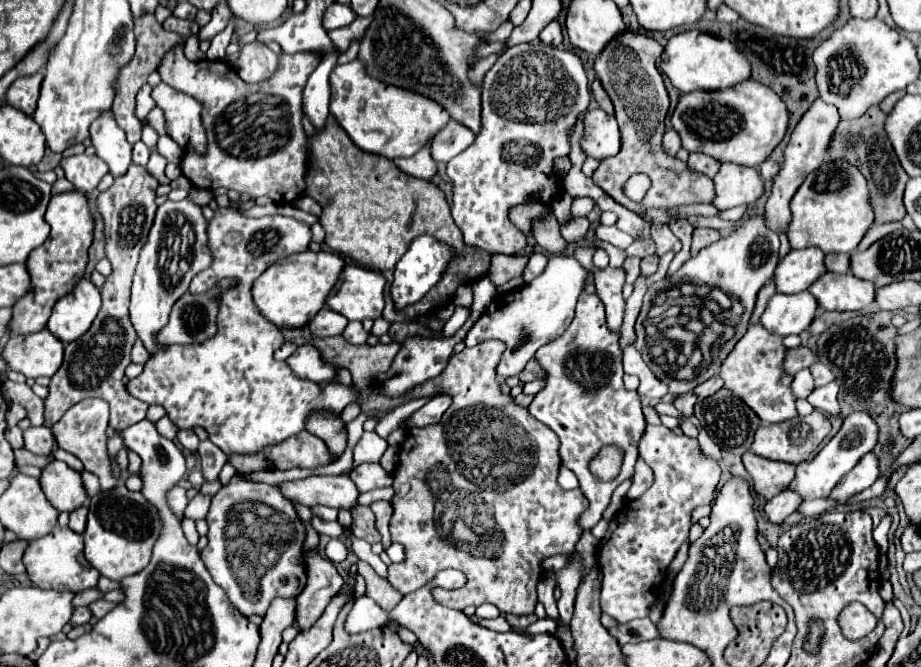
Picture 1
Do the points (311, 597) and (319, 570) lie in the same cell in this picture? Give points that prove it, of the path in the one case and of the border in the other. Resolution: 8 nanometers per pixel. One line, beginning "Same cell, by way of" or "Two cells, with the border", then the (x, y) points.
Same cell, by way of (319, 582)

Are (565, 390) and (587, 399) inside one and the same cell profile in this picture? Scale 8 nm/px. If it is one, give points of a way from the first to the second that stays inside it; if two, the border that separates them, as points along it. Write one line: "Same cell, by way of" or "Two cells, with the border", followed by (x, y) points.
Same cell, by way of (576, 396)

